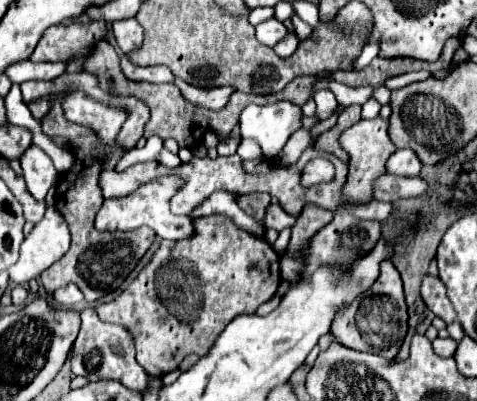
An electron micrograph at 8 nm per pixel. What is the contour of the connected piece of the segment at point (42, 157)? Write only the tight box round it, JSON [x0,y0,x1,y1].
[20,145,58,201]

